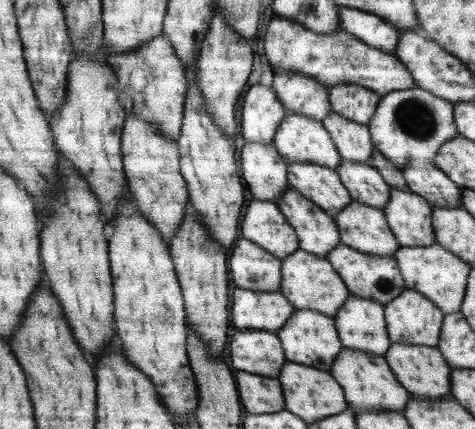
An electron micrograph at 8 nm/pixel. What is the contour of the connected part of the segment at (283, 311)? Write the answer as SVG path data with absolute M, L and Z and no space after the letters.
M235 288L231 295L231 325L238 331L265 329L275 333L294 312L278 292L250 291Z

